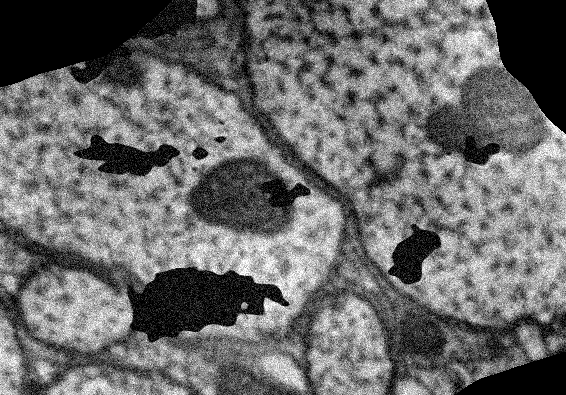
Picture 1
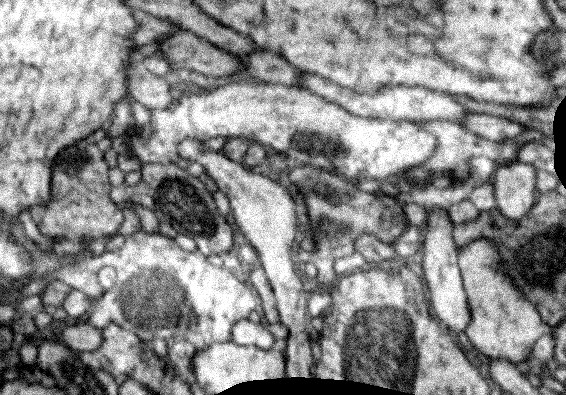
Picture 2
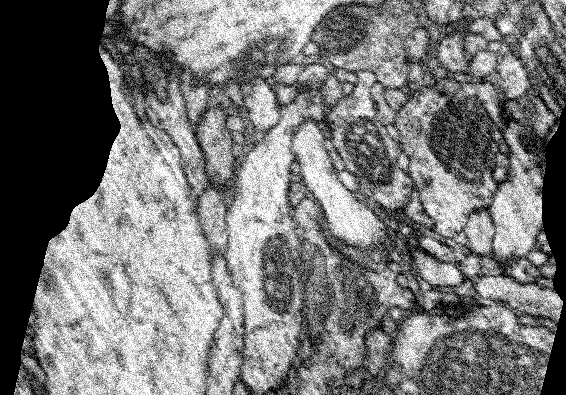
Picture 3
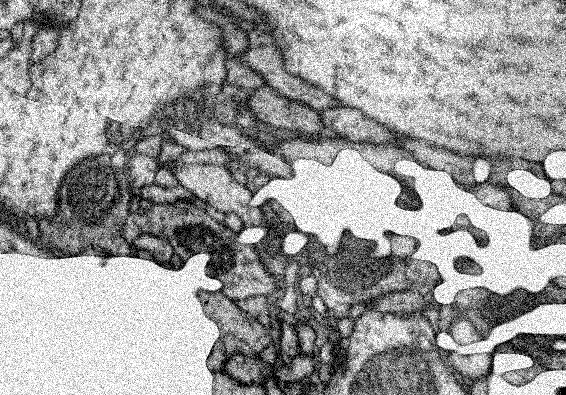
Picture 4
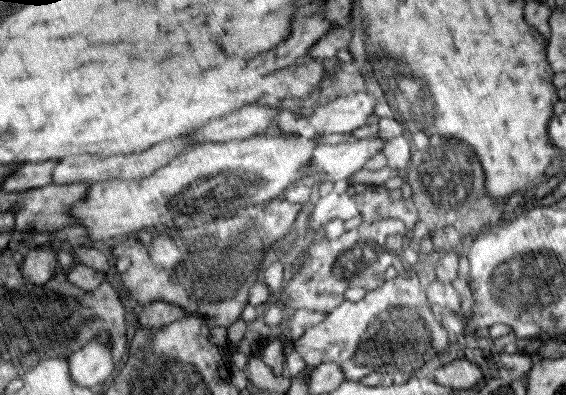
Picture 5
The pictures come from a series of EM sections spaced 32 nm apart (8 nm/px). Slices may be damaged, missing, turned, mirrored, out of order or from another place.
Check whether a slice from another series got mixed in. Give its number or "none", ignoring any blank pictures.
1

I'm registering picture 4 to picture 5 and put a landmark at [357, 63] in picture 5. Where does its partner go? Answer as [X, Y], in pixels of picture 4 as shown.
[221, 94]

